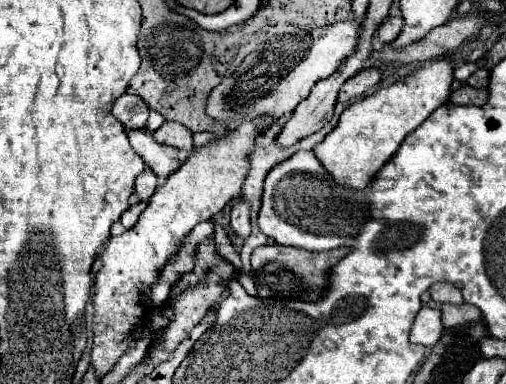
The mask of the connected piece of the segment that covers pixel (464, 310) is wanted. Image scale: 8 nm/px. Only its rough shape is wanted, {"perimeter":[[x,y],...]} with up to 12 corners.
{"perimeter":[[442,305],[444,327],[482,321],[474,305]]}

